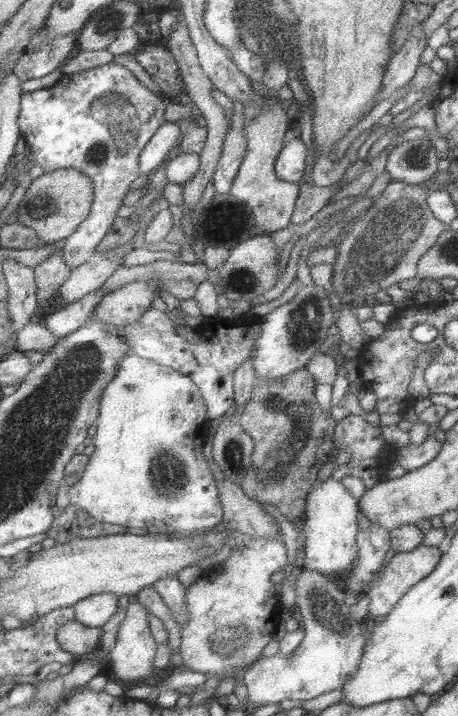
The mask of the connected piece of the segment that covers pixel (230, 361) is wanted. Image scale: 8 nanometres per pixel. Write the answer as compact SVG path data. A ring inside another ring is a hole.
M156 306L143 313L141 321L129 323L123 327L125 342L139 356L173 367L179 373L189 375L202 390L208 406L209 419L216 420L223 416L236 402L235 373L251 357L256 348L259 327L262 327L261 316L245 313L235 318L223 316L207 317L199 326L193 328L199 334L199 340L188 342L179 336L177 324L164 311Z

